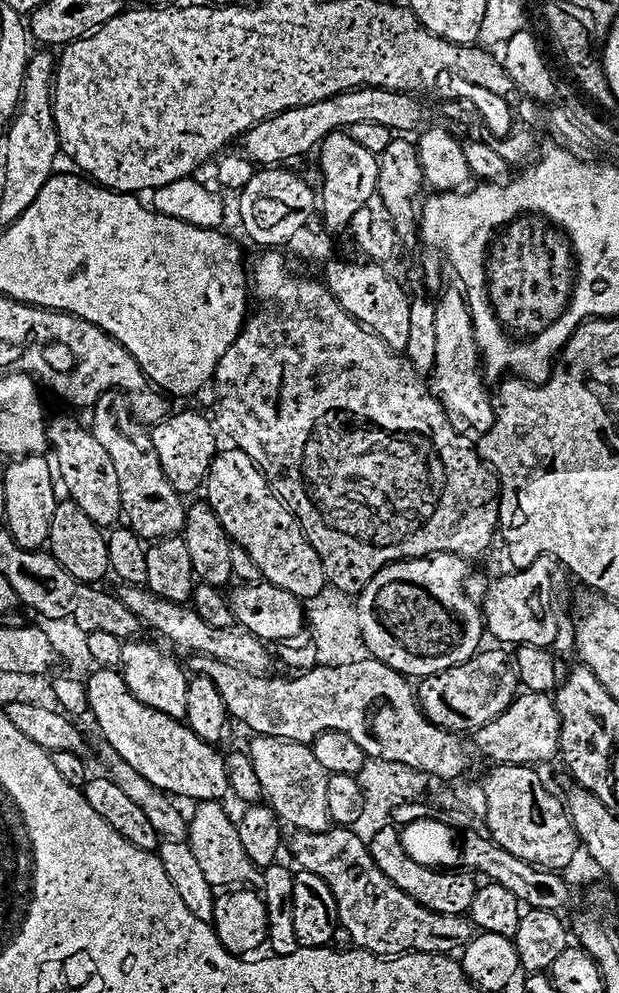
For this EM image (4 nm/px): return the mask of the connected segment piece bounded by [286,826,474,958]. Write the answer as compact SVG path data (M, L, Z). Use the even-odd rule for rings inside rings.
M329 826L325 832L301 832L293 831L292 841L287 841L286 848L292 851L292 856L296 859L295 867L302 872L318 874L326 886L330 886L330 894L334 894L336 899L336 918L341 929L348 931L351 943L355 947L373 952L376 956L403 956L405 952L442 952L445 954L455 953L463 949L464 945L472 939L474 935L474 925L467 915L442 914L422 906L414 898L410 898L374 862L370 854L365 837L360 837L358 833L352 832L348 826Z

